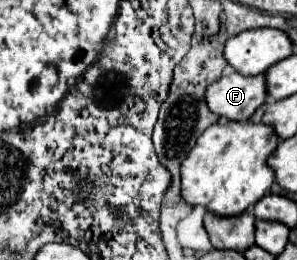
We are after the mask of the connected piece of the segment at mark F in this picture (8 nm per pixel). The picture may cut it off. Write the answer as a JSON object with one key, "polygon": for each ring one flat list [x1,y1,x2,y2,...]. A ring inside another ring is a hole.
{"polygon":[[230,74,216,80,208,92,206,102,210,110,228,120,248,120,254,110,266,100,266,76]]}

